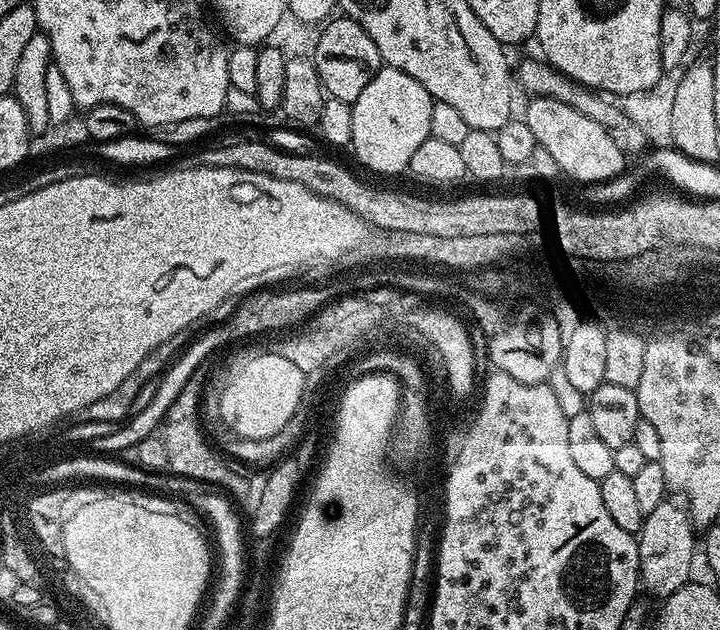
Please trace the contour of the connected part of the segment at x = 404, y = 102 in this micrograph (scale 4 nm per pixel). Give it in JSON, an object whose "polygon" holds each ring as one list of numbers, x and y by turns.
{"polygon":[[381,67,380,72,362,94,352,103,352,117,354,118,354,130,352,131,351,151,356,151,356,156,372,172,381,172,384,176,392,176,395,172,404,172,408,167,410,158,414,158,414,150,422,146,431,136,430,110,433,106,432,95,425,90,410,74,406,74,397,68]]}

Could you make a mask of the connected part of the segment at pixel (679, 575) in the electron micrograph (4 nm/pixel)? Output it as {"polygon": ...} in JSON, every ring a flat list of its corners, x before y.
{"polygon":[[666,498,656,509,650,510,642,522,636,545,640,563,638,584,643,591,645,588,652,596,666,598,693,579,692,563,698,560,698,532,683,503]]}

